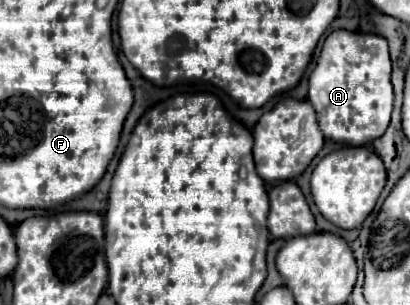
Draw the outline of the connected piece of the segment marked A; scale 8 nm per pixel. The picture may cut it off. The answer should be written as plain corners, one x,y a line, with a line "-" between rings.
335,30
325,38
319,62
309,76
309,102
321,122
325,138
347,144
367,146
387,130
393,110
391,60
387,40
377,34

